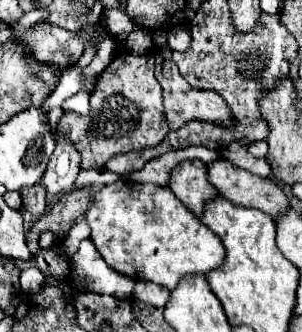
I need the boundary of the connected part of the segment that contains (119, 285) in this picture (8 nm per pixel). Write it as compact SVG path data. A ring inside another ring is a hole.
M91 238L83 240L79 252L71 258L71 288L77 292L97 292L115 298L131 298L135 282L109 268L109 264L99 256Z

